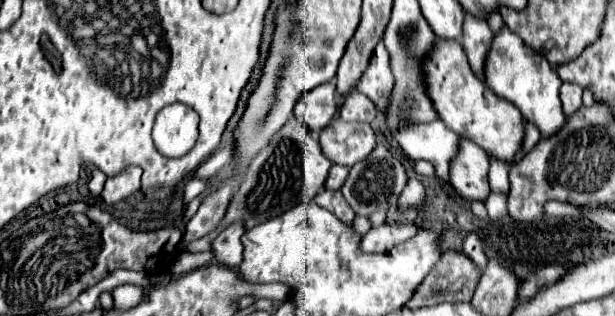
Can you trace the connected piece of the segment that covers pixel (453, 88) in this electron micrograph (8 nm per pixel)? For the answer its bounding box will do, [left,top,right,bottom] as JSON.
[422,39,524,165]

